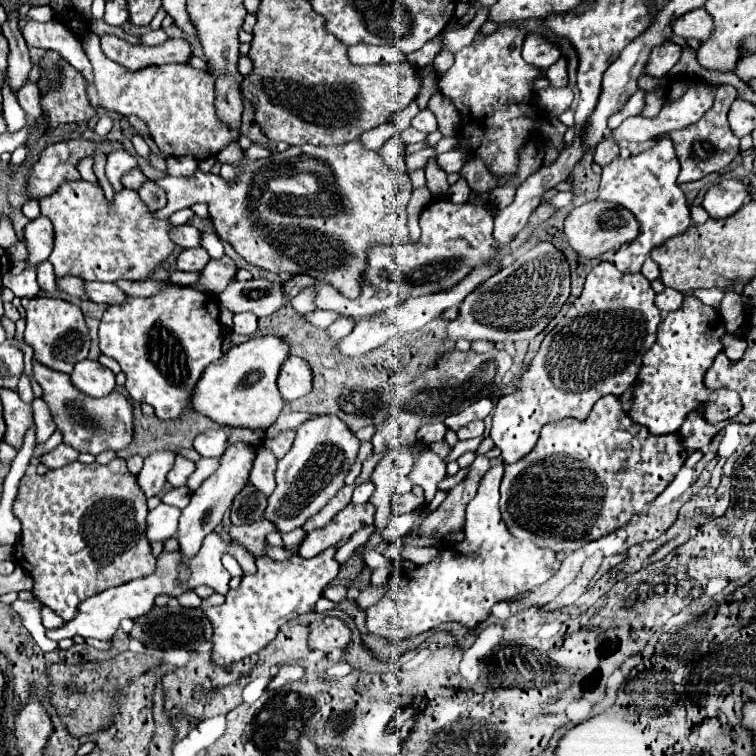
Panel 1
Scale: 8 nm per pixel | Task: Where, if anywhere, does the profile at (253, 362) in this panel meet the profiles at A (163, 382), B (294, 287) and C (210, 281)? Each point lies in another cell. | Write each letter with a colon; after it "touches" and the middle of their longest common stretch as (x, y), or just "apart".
A: touches (199, 380)
B: apart
C: apart

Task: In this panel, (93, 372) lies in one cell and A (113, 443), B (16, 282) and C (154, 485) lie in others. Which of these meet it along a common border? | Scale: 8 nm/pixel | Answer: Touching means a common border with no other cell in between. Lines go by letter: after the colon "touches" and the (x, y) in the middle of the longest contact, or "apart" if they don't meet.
A: touches (86, 393)
B: apart
C: apart

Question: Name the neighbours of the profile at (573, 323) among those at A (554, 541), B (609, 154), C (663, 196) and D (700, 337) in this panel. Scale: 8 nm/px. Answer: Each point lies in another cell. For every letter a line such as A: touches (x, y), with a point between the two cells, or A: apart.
A: touches (560, 420)
B: apart
C: touches (623, 271)
D: touches (649, 348)

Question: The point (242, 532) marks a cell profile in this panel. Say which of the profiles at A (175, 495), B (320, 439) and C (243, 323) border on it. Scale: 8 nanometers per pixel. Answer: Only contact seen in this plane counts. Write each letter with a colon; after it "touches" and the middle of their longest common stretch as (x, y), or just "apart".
A: apart
B: touches (271, 522)
C: apart

